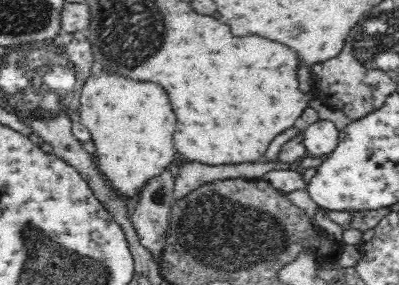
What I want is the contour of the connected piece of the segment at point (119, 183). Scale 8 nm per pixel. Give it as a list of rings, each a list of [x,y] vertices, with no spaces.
[[[111,72],[89,76],[83,84],[79,111],[97,148],[94,156],[99,171],[121,197],[138,196],[143,185],[175,160],[173,132],[177,118],[167,92],[155,82],[139,82]]]

